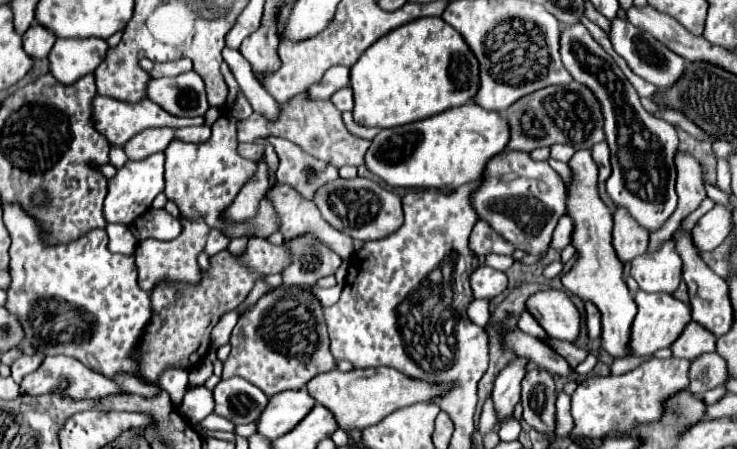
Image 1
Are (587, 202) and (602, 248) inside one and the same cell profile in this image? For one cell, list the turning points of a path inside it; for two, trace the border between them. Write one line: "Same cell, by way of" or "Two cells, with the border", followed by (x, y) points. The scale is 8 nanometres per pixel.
Same cell, by way of (601, 233)

